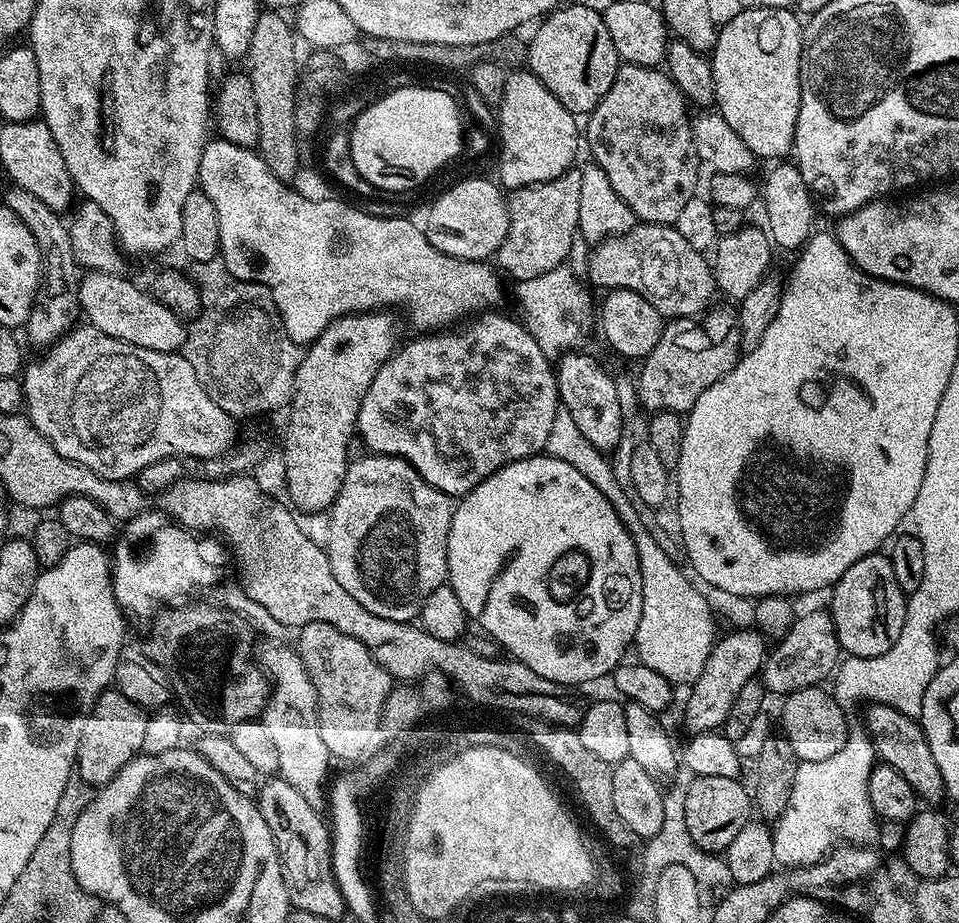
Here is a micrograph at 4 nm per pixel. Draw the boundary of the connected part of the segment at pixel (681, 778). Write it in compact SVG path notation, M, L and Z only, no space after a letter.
M679 765L674 776L664 792L662 827L657 834L649 837L644 846L643 867L650 872L657 873L666 866L680 865L694 876L701 893L719 893L733 887L733 875L730 866L721 855L702 851L686 828L686 797L693 781L694 774L689 767Z

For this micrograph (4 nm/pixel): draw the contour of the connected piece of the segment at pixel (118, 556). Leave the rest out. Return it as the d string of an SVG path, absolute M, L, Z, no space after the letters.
M167 522L159 525L154 533L156 542L152 543L146 555L140 558L132 548L128 540L120 541L112 549L110 563L112 565L112 589L115 600L119 603L121 611L131 617L149 619L162 607L175 606L187 601L194 590L210 585L214 580L213 561L207 560L202 548L199 548L197 540L193 537L193 531L175 522Z

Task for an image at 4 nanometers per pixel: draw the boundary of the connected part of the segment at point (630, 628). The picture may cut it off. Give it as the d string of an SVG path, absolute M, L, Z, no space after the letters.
M547 454L527 456L521 460L502 466L494 474L490 474L478 486L459 497L452 510L450 532L446 542L446 562L448 563L447 587L454 590L458 602L462 602L462 610L469 621L481 624L513 660L521 660L534 674L542 674L550 682L561 686L577 686L590 678L601 677L620 665L625 659L624 651L629 651L635 641L636 631L641 628L642 618L642 574L639 572L638 550L627 527L619 520L613 506L610 506L601 491L584 478L569 464Z

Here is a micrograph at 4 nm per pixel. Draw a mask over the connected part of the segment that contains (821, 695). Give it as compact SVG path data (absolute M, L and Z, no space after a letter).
M827 687L803 688L797 692L789 692L783 697L780 708L780 724L782 735L789 740L794 754L800 762L823 762L826 758L834 758L838 750L848 741L850 727L844 717L845 709Z

